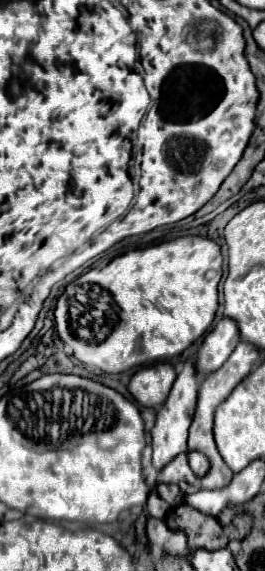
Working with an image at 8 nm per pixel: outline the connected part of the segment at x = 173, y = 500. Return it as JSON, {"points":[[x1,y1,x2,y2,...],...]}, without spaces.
{"points":[[157,484,157,494,171,506,177,506,183,502,183,494,179,498,179,486,167,486,167,484]]}

